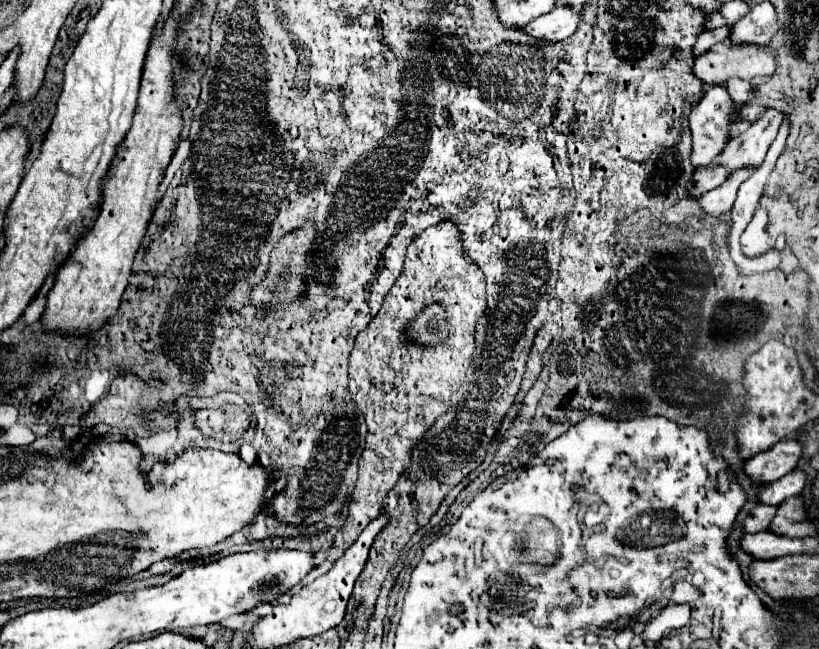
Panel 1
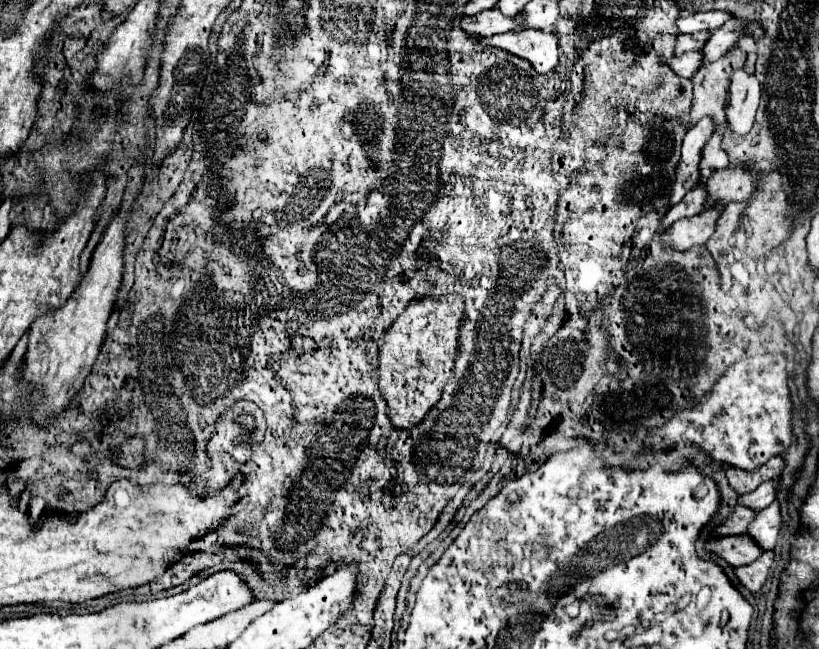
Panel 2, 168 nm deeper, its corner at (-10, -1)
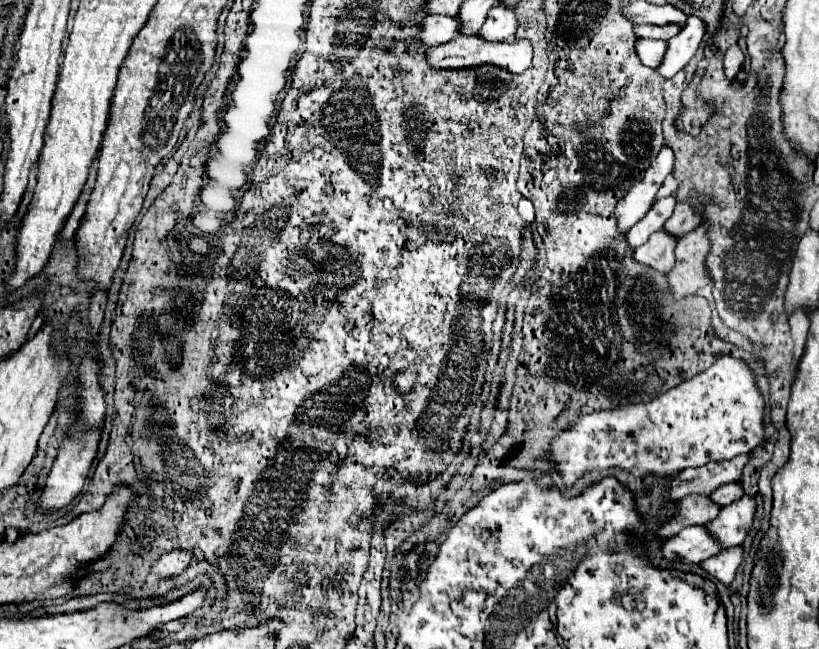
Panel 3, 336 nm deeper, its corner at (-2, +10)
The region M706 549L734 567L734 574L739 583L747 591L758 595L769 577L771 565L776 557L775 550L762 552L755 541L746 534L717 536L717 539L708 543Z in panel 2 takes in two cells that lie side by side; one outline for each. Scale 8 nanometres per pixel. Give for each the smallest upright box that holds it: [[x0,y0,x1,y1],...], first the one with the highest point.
[[706,534,762,568],[734,551,776,595]]

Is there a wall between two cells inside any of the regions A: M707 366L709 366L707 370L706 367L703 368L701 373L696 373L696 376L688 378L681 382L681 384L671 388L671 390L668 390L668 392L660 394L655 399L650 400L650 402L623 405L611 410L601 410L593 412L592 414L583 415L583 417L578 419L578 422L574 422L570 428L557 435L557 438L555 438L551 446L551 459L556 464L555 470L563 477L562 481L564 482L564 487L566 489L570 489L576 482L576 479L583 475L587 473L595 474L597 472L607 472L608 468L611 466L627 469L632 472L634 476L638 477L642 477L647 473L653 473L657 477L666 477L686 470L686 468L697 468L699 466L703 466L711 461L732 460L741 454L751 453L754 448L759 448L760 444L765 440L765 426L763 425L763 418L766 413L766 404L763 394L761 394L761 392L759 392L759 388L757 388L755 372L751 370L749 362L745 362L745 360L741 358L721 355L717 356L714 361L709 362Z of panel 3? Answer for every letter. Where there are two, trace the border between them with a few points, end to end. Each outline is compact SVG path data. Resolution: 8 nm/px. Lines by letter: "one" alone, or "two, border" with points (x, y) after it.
A: one

